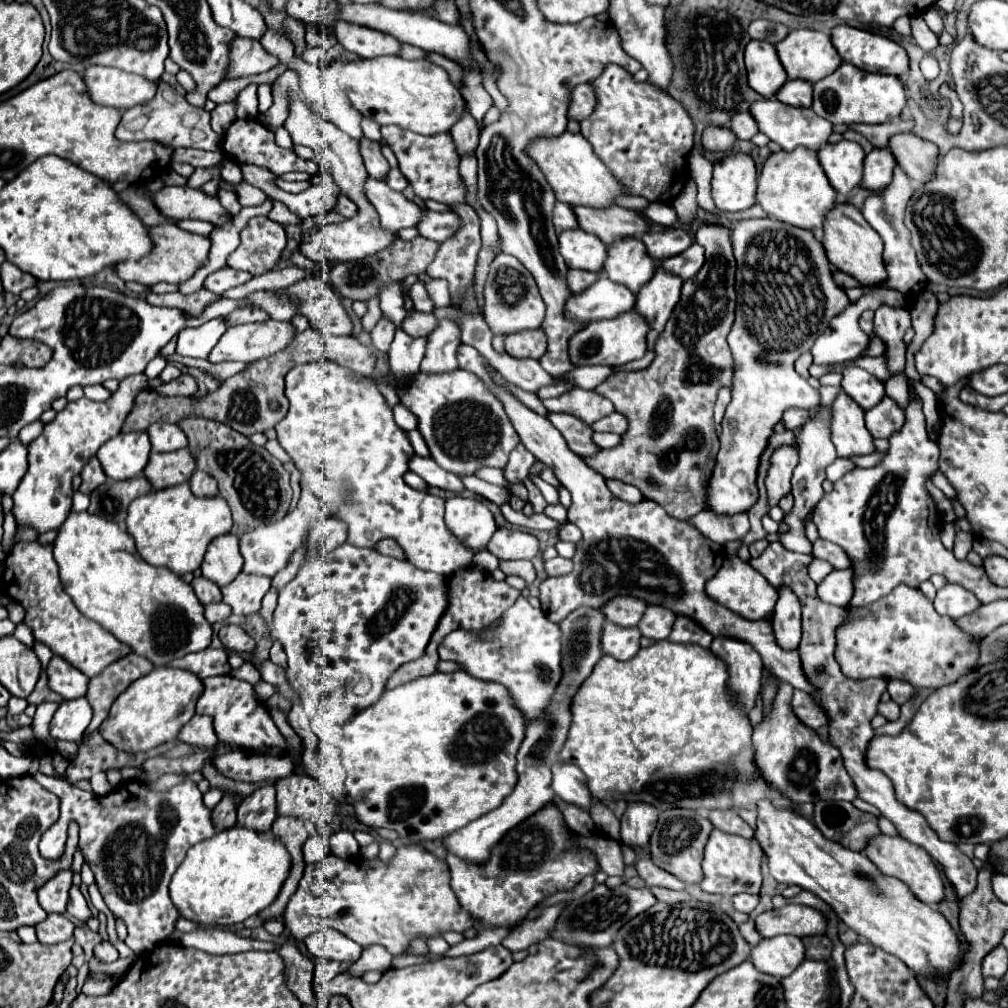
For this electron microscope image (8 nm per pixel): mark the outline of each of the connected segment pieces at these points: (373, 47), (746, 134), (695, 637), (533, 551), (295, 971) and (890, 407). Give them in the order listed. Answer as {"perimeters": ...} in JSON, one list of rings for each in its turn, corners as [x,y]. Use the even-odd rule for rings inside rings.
{"perimeters":[[[[338,20],[338,30],[334,26],[334,36],[344,46],[344,50],[354,52],[362,58],[376,58],[376,56],[398,56],[400,54],[400,42],[392,36],[370,30],[356,24],[346,24]]],[[[742,112],[738,116],[734,116],[728,124],[728,128],[740,138],[740,140],[750,140],[754,134],[758,134],[758,128],[754,124],[754,118],[748,116],[748,112]]],[[[686,616],[676,618],[668,640],[676,642],[676,644],[700,644],[702,648],[710,648],[710,644],[712,644],[712,636]]],[[[498,528],[488,544],[488,550],[498,560],[520,560],[534,558],[538,554],[538,540],[522,530]]],[[[282,942],[276,950],[278,956],[284,960],[284,976],[288,990],[298,996],[302,1004],[316,1004],[316,996],[312,990],[312,978],[314,978],[314,964],[310,958],[306,958],[296,944]]],[[[884,396],[882,404],[876,404],[866,412],[866,428],[872,438],[889,438],[894,432],[899,431],[904,424],[904,410],[890,398]]]]}

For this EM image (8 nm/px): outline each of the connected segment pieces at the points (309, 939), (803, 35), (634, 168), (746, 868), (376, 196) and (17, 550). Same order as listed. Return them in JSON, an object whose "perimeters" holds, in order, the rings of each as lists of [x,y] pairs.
{"perimeters":[[[[322,928],[320,932],[314,932],[302,940],[308,948],[308,952],[322,960],[336,960],[336,962],[356,962],[362,954],[362,948],[352,942],[350,938],[342,936],[340,932],[332,928]]],[[[792,30],[776,44],[776,50],[789,80],[808,80],[814,84],[842,64],[830,36],[816,30]]],[[[610,64],[600,78],[592,82],[598,94],[596,110],[580,122],[580,134],[590,142],[594,154],[614,172],[614,178],[630,192],[630,196],[644,196],[648,202],[672,202],[690,178],[688,154],[694,146],[694,122],[690,114],[662,88],[654,88],[648,82],[636,82],[630,72]]],[[[714,828],[706,844],[706,854],[702,862],[704,880],[700,882],[700,886],[704,892],[722,894],[722,896],[736,896],[740,892],[756,894],[760,892],[760,884],[762,884],[762,874],[760,874],[762,858],[764,858],[764,852],[756,840],[746,840]]],[[[368,178],[362,192],[372,202],[372,206],[378,210],[380,226],[386,232],[398,232],[400,228],[418,224],[422,206],[416,206],[414,202],[406,200],[402,194],[394,192],[386,182]]],[[[38,542],[16,544],[4,562],[2,592],[24,606],[26,610],[24,622],[32,628],[34,638],[50,646],[54,654],[66,658],[88,678],[98,676],[106,666],[132,652],[128,644],[118,642],[118,638],[106,632],[100,624],[84,618],[78,612],[78,608],[62,588],[62,582],[58,578],[58,564],[52,556],[50,544],[48,546],[40,546]]]]}

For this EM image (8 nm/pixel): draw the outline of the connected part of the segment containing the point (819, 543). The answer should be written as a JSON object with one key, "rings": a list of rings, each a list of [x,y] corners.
{"rings":[[[818,538],[818,540],[814,542],[812,556],[830,562],[836,570],[850,568],[850,558],[846,556],[846,552],[844,552],[840,546],[836,546],[836,544],[832,544],[832,542],[826,542],[826,540],[822,540],[822,538]]]}

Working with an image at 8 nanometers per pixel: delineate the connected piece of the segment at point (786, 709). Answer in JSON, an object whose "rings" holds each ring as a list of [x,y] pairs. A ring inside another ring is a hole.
{"rings":[[[782,682],[772,704],[772,712],[754,728],[752,748],[754,764],[760,768],[762,780],[778,788],[794,804],[816,802],[816,800],[854,800],[856,790],[842,766],[840,752],[820,740],[812,728],[804,726],[790,710],[792,686]]]}

